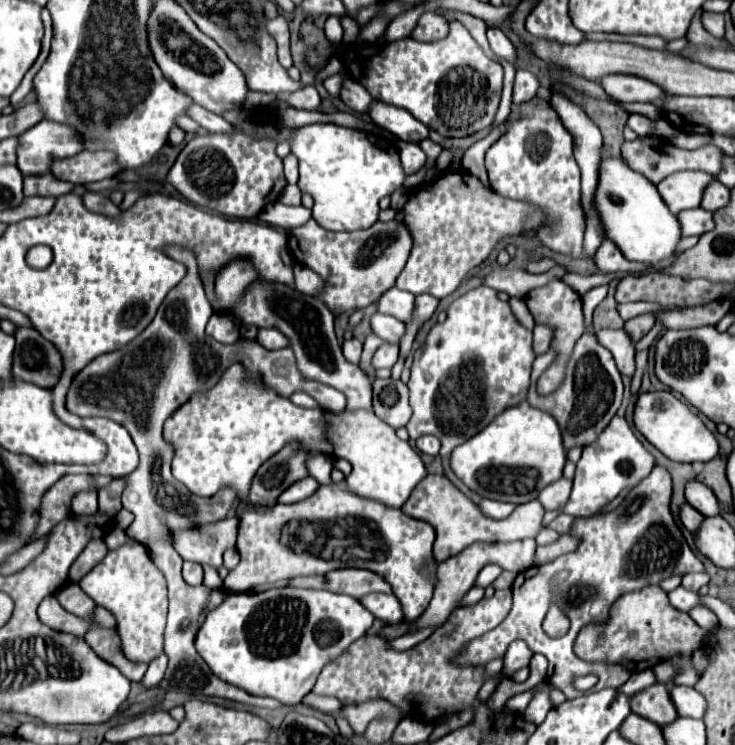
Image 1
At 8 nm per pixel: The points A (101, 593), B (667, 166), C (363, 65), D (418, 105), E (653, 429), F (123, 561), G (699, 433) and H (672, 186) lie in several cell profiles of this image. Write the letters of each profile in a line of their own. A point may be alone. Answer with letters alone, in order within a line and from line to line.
A F
B
C D
E G
H

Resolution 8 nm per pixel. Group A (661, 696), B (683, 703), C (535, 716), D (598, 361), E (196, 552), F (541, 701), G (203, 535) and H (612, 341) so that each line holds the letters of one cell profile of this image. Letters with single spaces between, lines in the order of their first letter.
A
B
C F
D
E G
H

